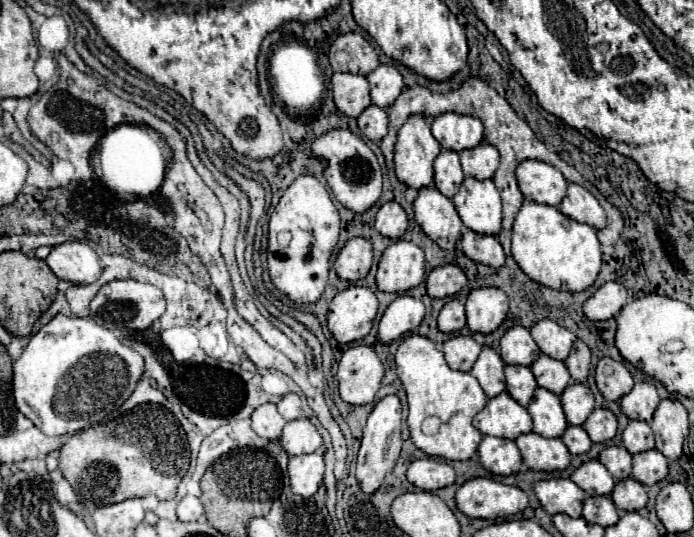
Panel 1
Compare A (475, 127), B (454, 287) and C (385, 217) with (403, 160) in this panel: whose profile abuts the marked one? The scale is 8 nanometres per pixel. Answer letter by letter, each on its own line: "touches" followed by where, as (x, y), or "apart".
A: touches (433, 135)
B: apart
C: apart

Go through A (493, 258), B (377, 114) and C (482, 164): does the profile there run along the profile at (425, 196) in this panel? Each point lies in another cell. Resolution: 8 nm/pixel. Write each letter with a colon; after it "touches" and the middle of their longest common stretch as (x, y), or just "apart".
A: touches (460, 237)
B: apart
C: apart

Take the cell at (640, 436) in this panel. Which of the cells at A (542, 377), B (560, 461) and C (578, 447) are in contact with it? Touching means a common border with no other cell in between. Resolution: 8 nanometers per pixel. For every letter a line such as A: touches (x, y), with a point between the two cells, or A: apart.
A: apart
B: apart
C: apart

